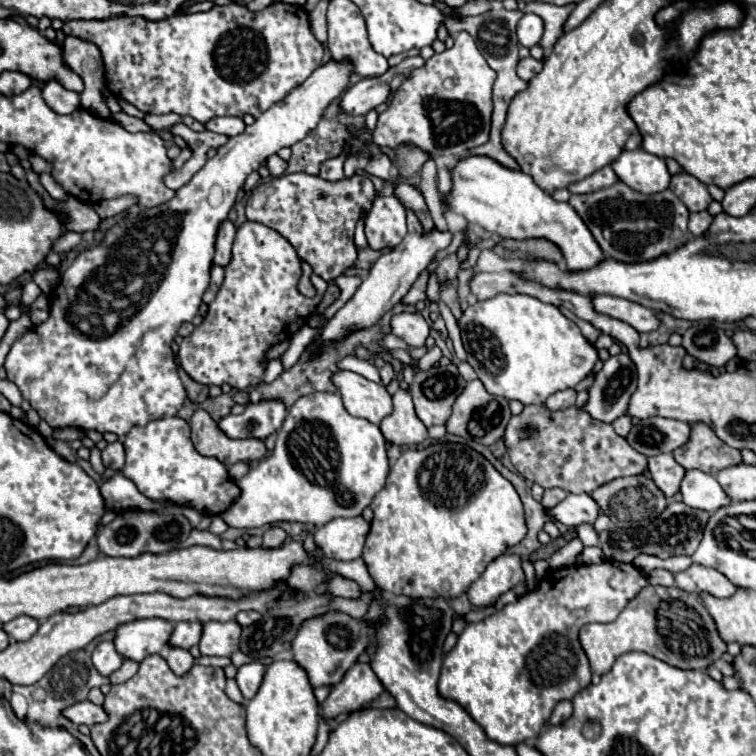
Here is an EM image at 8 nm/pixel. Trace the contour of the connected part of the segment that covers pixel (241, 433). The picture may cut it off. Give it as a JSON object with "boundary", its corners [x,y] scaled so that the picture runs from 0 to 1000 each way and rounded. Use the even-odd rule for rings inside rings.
{"boundary":[[[370,530],[331,533],[320,549],[299,549],[288,557],[288,567],[304,581],[352,581],[373,565],[378,538]]]}

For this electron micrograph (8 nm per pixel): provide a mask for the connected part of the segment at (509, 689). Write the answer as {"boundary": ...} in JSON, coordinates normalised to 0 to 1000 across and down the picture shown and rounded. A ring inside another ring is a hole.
{"boundary":[[[799,742],[799,745],[794,745],[794,747],[759,747],[759,750],[749,750],[749,753],[746,753],[746,763],[741,763],[738,769],[733,769],[730,776],[725,776],[725,779],[712,776],[709,782],[696,784],[696,787],[685,790],[680,798],[664,803],[659,811],[653,811],[653,813],[648,813],[648,816],[643,816],[643,819],[638,819],[638,821],[632,821],[632,824],[616,827],[616,832],[606,840],[606,848],[603,848],[601,858],[598,858],[598,861],[587,869],[587,874],[585,874],[585,890],[582,890],[582,901],[579,901],[579,914],[582,914],[582,919],[585,919],[585,922],[593,922],[593,925],[601,925],[603,930],[608,930],[608,933],[624,946],[624,951],[640,962],[646,978],[651,978],[651,980],[656,980],[656,983],[664,983],[664,985],[683,985],[683,983],[698,980],[701,975],[706,975],[706,972],[714,970],[714,964],[717,964],[720,956],[725,954],[730,938],[733,938],[741,927],[757,925],[757,922],[762,919],[762,914],[770,914],[770,911],[775,911],[775,909],[780,906],[780,898],[783,898],[780,877],[778,877],[778,869],[775,869],[775,864],[772,864],[772,858],[770,858],[770,853],[767,853],[767,848],[765,848],[765,837],[767,837],[770,827],[786,824],[786,821],[788,821],[788,824],[810,824],[810,821],[817,816],[817,811],[831,800],[831,795],[839,792],[854,774],[857,774],[854,761],[852,761],[847,753],[841,753],[836,745]]]}

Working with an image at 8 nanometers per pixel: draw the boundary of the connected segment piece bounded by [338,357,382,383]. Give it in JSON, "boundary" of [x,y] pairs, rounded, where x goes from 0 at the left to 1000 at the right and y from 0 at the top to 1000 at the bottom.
{"boundary":[[[455,472],[450,480],[447,480],[450,488],[460,488],[460,491],[468,491],[479,499],[484,499],[487,504],[495,504],[495,507],[505,507],[503,501],[503,493],[495,483],[489,483],[487,478],[479,478],[479,475],[471,475],[471,472]]]}

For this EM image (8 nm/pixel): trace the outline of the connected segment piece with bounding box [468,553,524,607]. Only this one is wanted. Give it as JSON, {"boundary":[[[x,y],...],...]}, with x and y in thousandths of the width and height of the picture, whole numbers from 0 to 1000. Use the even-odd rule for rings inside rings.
{"boundary":[[[667,731],[653,739],[643,755],[622,774],[619,792],[630,803],[643,803],[653,798],[664,784],[683,776],[688,769],[693,769],[690,739],[685,734]]]}

